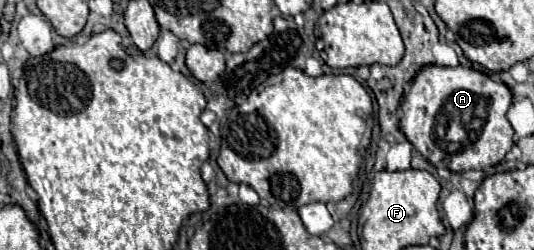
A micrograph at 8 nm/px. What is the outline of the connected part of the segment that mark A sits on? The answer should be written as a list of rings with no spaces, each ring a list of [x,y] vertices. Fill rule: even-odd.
[[[427,65],[413,79],[401,105],[401,131],[413,143],[413,147],[433,165],[445,161],[453,173],[483,169],[487,165],[501,163],[513,147],[515,131],[505,117],[511,101],[511,89],[501,81],[493,81],[485,73],[461,65]],[[457,121],[461,121],[463,139],[455,139],[449,133],[451,125],[455,125]]]

